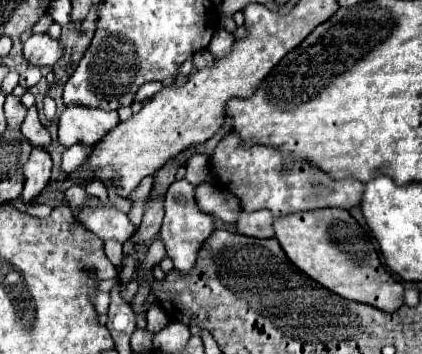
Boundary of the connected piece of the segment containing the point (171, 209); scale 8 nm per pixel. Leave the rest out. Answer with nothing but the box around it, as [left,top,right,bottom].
[160,179,214,271]

